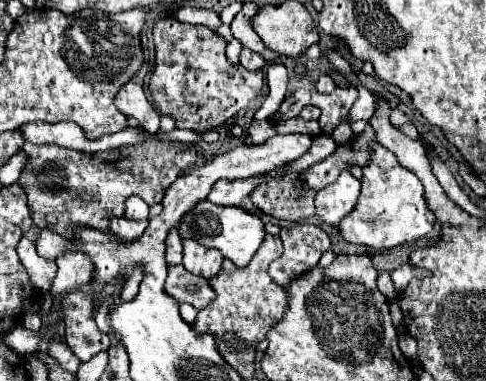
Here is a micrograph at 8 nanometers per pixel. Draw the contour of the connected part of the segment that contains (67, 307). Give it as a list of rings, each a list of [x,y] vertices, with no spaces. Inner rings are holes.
[[[81,290],[71,292],[63,298],[65,338],[69,348],[81,362],[91,360],[97,352],[105,350],[111,344],[109,336],[99,332],[91,312],[93,302]]]

